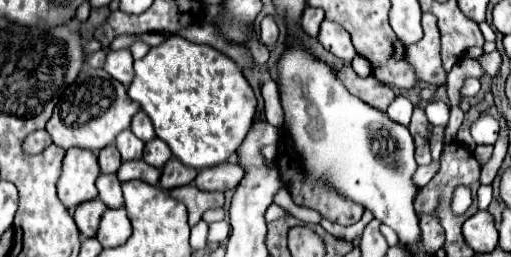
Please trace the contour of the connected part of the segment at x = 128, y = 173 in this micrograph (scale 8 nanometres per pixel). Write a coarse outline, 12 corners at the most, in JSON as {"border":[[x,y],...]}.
{"border":[[145,160],[123,162],[117,170],[121,182],[143,180],[159,184],[161,170]]}

